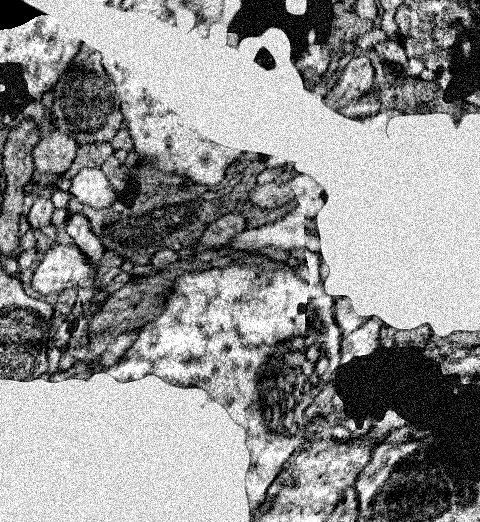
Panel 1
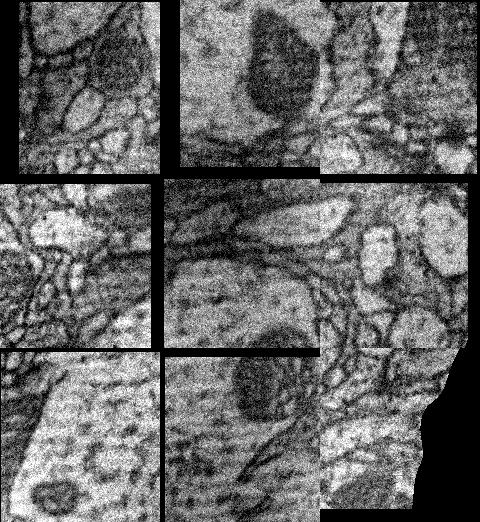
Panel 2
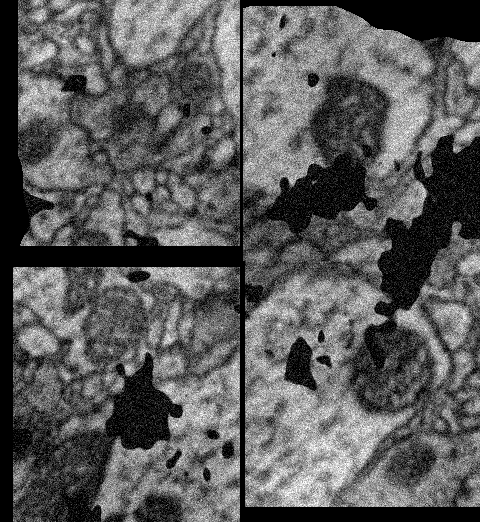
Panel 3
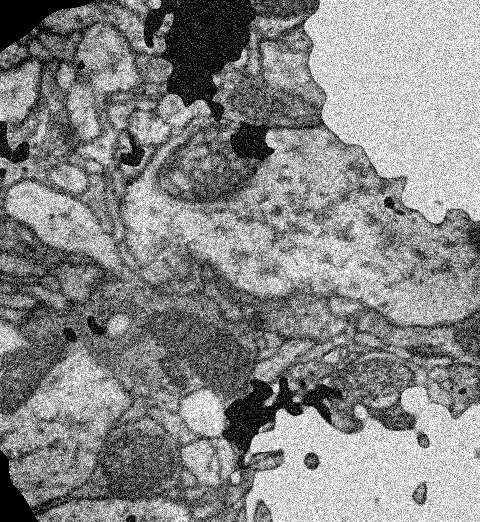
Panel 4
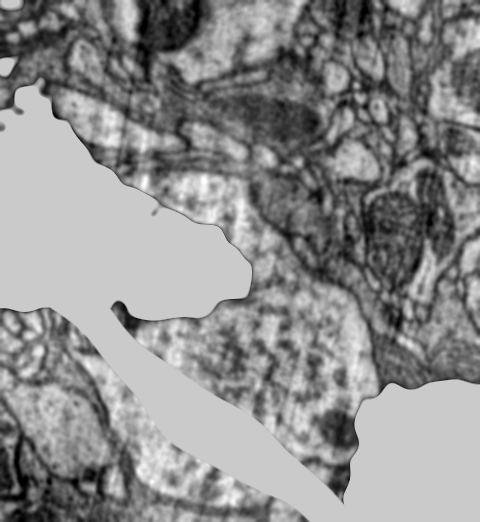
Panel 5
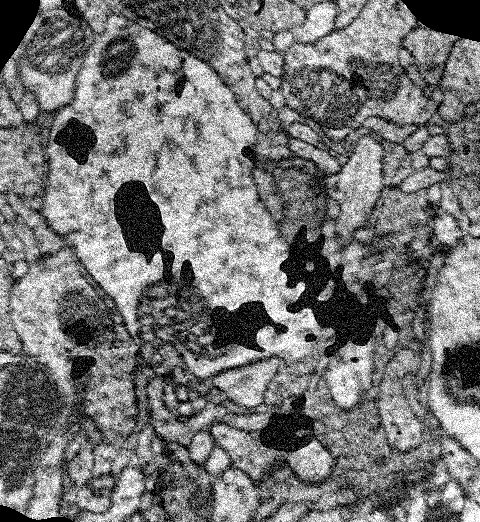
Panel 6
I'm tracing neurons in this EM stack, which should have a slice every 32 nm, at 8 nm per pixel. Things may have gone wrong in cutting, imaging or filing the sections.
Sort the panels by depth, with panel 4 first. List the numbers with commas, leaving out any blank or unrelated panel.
4, 1, 5, 2, 3, 6

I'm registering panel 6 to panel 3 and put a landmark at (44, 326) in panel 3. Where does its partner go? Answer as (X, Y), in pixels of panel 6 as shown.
(336, 27)

